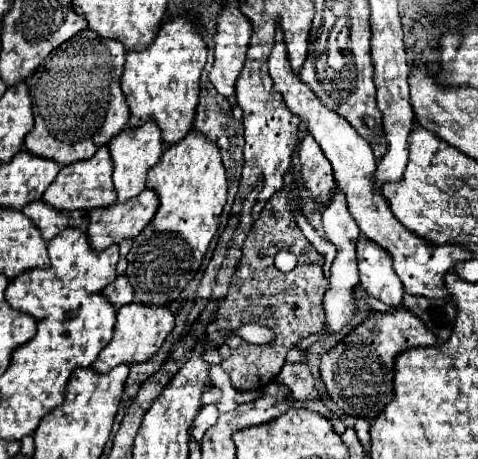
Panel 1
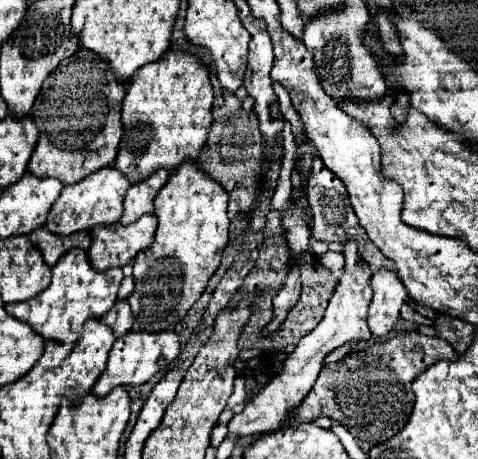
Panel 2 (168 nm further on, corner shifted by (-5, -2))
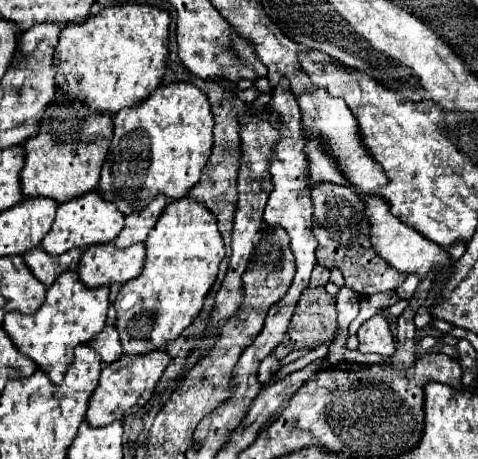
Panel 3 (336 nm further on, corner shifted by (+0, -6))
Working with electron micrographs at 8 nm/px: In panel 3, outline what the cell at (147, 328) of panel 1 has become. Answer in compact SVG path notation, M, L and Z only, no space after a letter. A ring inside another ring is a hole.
M150 351L150 355L122 355L118 361L104 365L100 373L100 383L88 401L88 423L92 427L102 427L112 423L114 419L122 419L124 415L136 413L150 399L168 363L170 355L166 351Z

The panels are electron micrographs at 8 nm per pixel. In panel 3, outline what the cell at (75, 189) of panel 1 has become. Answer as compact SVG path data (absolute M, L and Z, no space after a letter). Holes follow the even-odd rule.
M90 191L86 195L80 195L78 199L70 199L66 203L58 205L56 219L50 227L50 231L42 239L44 251L50 255L60 255L72 247L88 247L88 245L98 245L98 243L110 243L116 239L116 235L124 227L124 215L114 207L114 203L106 203L98 191Z

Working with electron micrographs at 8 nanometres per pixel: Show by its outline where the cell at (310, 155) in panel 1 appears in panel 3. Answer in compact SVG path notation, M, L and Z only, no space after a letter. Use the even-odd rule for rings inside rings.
M316 183L312 187L312 203L314 203L314 237L318 241L316 247L316 259L324 267L338 267L346 279L346 287L350 287L356 293L372 295L380 291L392 291L398 289L404 281L404 273L396 273L390 265L386 265L384 259L376 255L374 249L370 249L370 235L368 225L364 219L364 205L360 197L350 191L346 185L336 183Z

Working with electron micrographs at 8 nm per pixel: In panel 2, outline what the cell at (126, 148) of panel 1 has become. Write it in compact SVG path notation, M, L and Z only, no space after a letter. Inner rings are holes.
M157 171L155 175L151 175L151 179L129 187L127 197L125 197L125 213L121 217L121 223L129 225L129 223L135 223L139 219L139 215L153 213L155 211L153 199L159 193L159 189L167 183L167 179L169 179L167 171Z

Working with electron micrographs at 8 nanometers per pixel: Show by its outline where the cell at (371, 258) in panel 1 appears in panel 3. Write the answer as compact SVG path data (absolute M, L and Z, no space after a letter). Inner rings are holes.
M380 309L358 329L358 339L360 339L358 349L362 353L380 353L384 357L394 355L394 337L384 313L386 309Z

